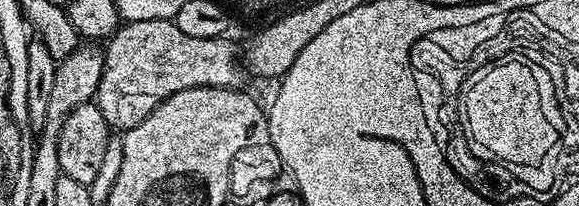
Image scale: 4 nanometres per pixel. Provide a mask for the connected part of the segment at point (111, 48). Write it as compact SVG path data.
M144 19L119 24L104 48L104 71L96 98L98 108L103 111L112 108L120 95L149 94L161 99L196 87L233 89L243 84L244 69L230 39L195 39L193 35L184 35L173 21Z

